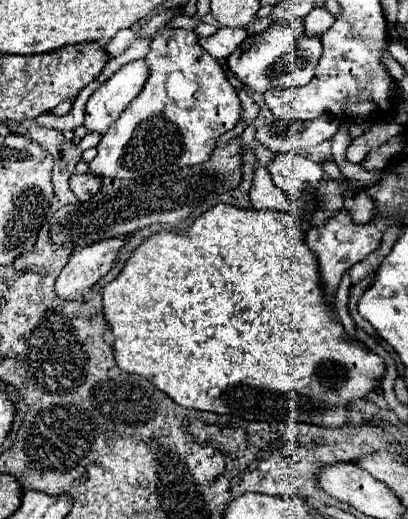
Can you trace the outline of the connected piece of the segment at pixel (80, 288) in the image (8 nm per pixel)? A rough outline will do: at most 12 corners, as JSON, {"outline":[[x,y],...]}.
{"outline":[[130,234],[74,252],[56,280],[56,294],[82,298],[110,272]]}

